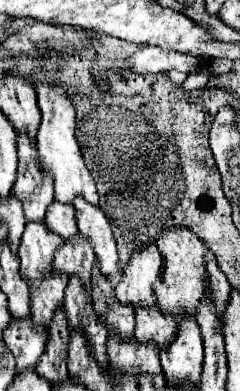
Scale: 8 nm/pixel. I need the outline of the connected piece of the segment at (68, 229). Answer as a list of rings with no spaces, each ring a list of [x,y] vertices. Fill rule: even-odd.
[[[52,203],[48,207],[44,223],[48,225],[48,229],[52,233],[60,235],[64,241],[68,241],[74,235],[78,235],[78,227],[76,227],[76,219],[74,219],[74,207]]]

